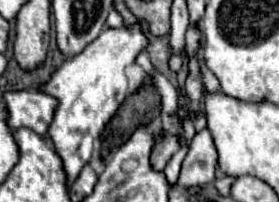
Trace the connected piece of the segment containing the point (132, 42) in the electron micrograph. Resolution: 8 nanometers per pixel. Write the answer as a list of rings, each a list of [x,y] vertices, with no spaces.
[[[139,26],[105,28],[77,58],[69,58],[57,68],[47,82],[39,86],[39,92],[49,94],[57,100],[53,122],[47,130],[47,142],[53,144],[55,152],[63,162],[67,186],[75,182],[81,168],[91,160],[93,142],[101,136],[109,120],[115,116],[119,106],[127,98],[127,76],[125,68],[135,62],[135,56],[145,48],[147,40]]]

